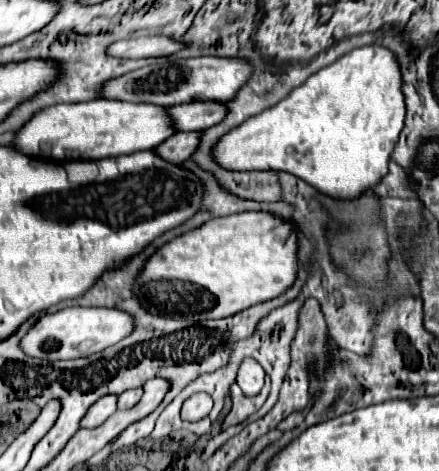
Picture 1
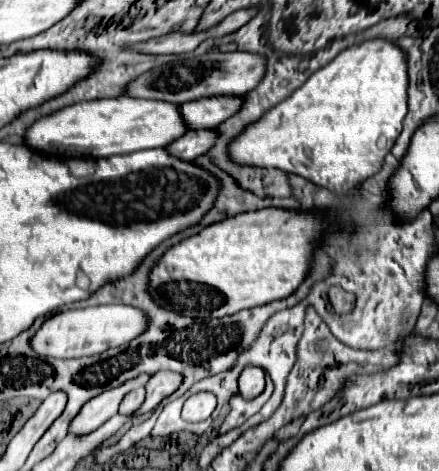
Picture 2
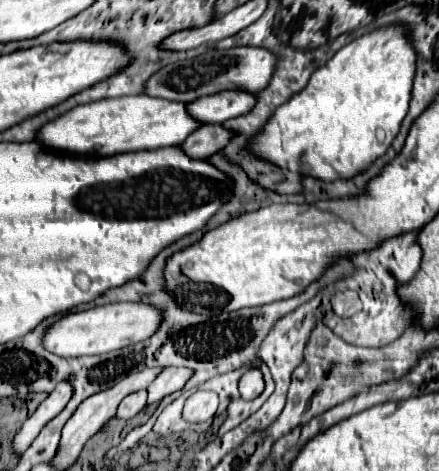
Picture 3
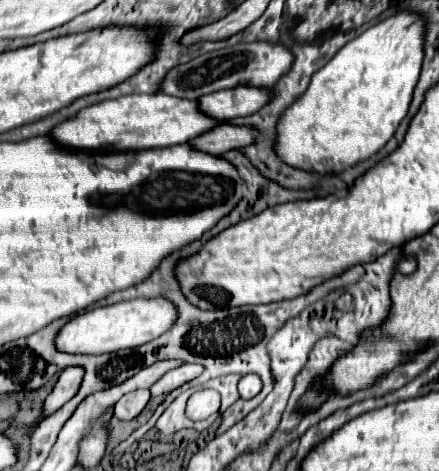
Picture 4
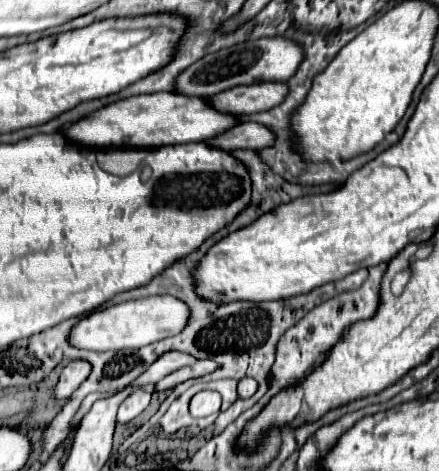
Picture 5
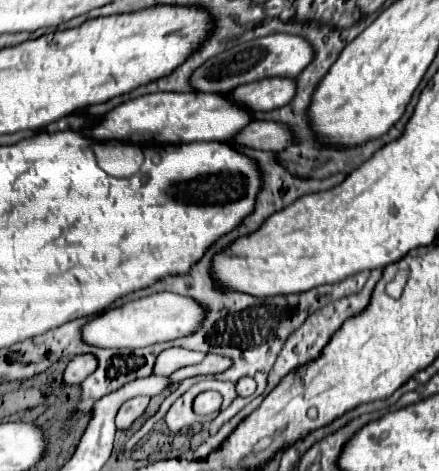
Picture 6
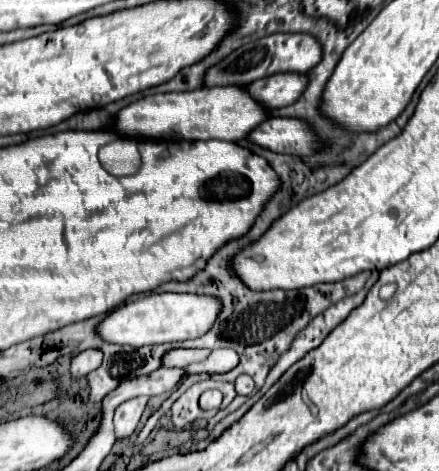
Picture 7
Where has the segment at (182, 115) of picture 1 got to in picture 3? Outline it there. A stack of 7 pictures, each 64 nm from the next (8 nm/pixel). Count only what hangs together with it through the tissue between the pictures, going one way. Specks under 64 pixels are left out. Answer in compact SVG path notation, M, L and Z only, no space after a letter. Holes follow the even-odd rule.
M224 90L190 102L188 110L202 124L222 124L230 118L248 114L254 108L254 104L256 104L256 94L240 90Z

